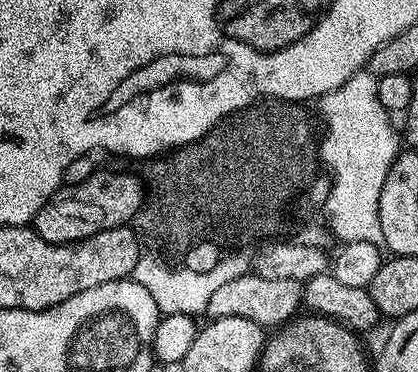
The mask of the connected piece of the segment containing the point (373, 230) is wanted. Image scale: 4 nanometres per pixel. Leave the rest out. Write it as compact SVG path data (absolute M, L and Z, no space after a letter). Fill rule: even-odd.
M363 69L357 71L352 77L348 77L348 81L344 81L344 85L323 95L320 100L322 119L326 122L326 132L321 132L320 135L320 159L325 164L331 179L331 193L328 195L324 218L330 222L326 223L333 238L342 243L352 241L382 243L380 213L378 212L380 189L384 189L384 181L388 177L390 167L400 154L400 146L398 147L400 135L399 132L398 135L394 132L395 120L384 109L384 105L380 105L380 101L376 97L377 85L377 78Z

